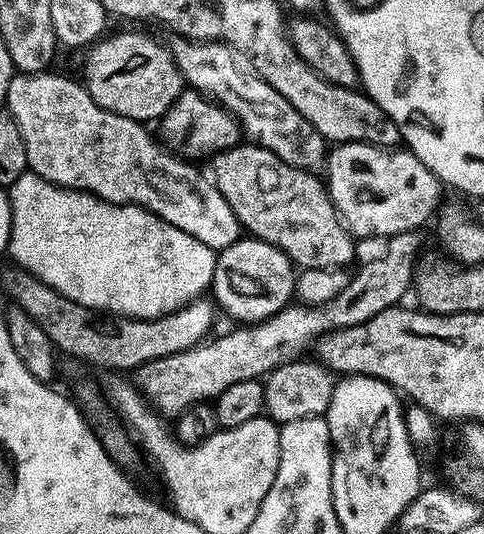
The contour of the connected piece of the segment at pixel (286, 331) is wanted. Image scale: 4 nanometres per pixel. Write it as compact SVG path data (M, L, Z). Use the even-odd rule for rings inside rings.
M410 232L407 234L395 234L388 239L385 251L378 258L373 258L358 274L354 273L349 279L347 288L339 292L329 302L320 304L290 304L277 314L272 314L270 318L265 318L261 322L252 324L241 324L230 334L225 334L222 338L214 337L206 340L199 346L192 346L190 350L175 352L171 356L159 356L159 360L151 360L147 364L137 367L135 371L135 385L144 394L149 405L162 416L169 414L184 415L189 406L197 402L206 400L216 400L219 395L231 384L239 384L239 380L251 380L252 378L261 380L270 374L271 371L279 369L283 364L298 361L305 349L312 347L327 332L338 330L339 328L351 328L355 324L363 324L371 320L371 316L379 316L387 308L398 305L405 293L410 293L415 282L415 265L413 261L417 258L417 253L421 250L420 233Z

